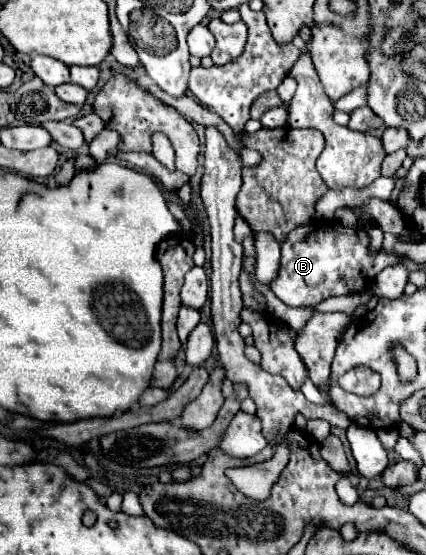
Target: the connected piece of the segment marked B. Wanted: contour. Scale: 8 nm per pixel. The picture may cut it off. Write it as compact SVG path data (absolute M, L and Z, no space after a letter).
M310 223L310 225L300 225L296 227L288 239L282 243L282 269L278 279L272 283L274 295L284 301L290 307L300 307L300 305L318 305L320 301L332 297L332 295L352 295L352 293L362 293L370 287L378 271L388 267L390 263L396 263L400 257L388 255L380 251L378 255L370 255L368 251L368 235L362 229L352 229L344 227L340 223Z

